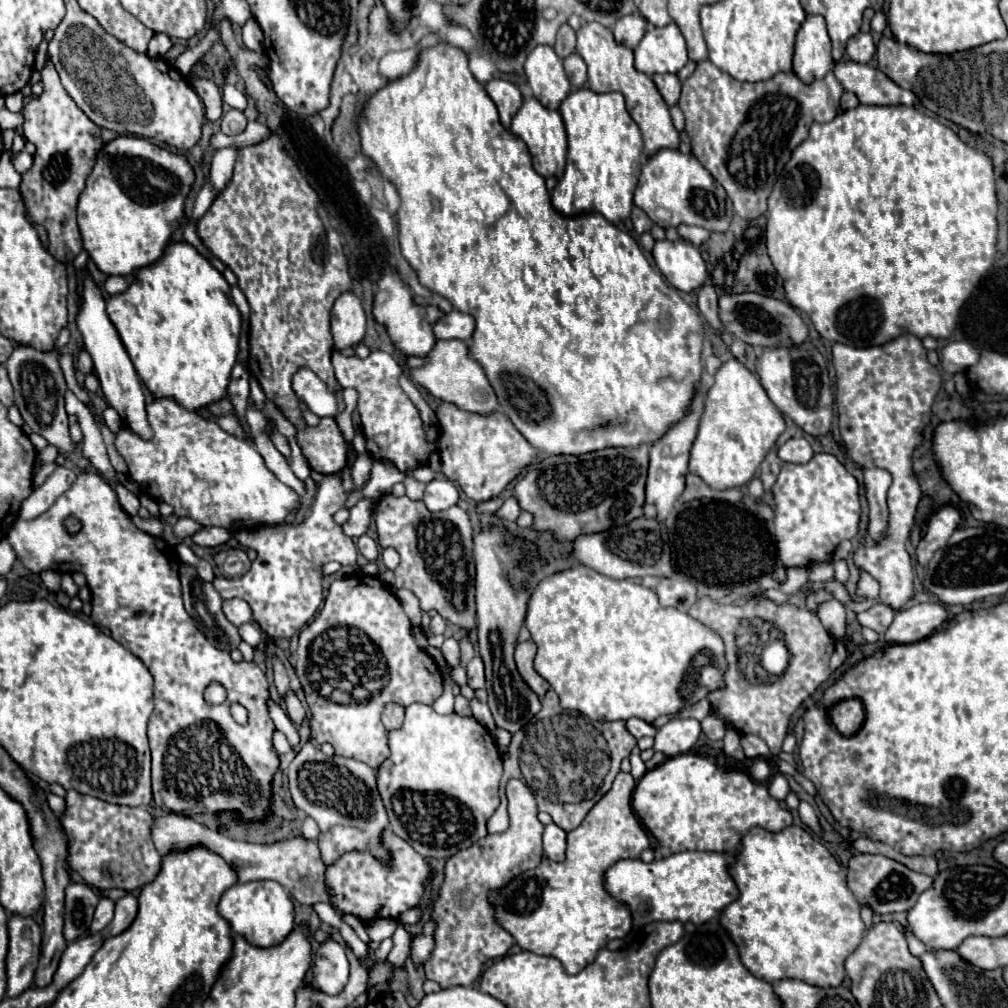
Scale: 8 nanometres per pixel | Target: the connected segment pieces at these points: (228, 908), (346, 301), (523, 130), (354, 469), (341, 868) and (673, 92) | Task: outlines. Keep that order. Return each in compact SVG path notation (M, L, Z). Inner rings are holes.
M271 880L233 884L221 896L219 914L229 922L235 934L245 936L249 944L259 948L271 948L273 944L281 944L281 940L285 940L285 936L289 936L289 932L293 932L295 928L295 910L291 896L281 884Z
M343 292L333 306L331 332L335 350L357 346L365 336L365 312L361 300L353 292Z
M525 98L519 112L513 116L511 132L527 144L527 150L533 158L533 168L543 178L549 178L549 176L561 178L563 176L565 158L567 158L567 132L565 132L563 118L557 110L549 110L549 108L541 106L535 98Z
M363 452L357 456L355 464L351 466L351 474L353 474L353 482L357 488L361 488L367 480L369 480L369 474L371 474L371 468L373 468L373 458Z
M391 828L381 834L381 844L389 852L389 860L377 860L371 852L347 852L325 870L325 888L337 912L353 914L365 926L377 918L397 920L401 912L419 904L423 884L431 872L427 858L415 852L411 844L401 840Z
M655 74L653 82L657 86L657 90L661 92L663 100L667 102L667 106L675 106L681 94L681 80L677 74Z

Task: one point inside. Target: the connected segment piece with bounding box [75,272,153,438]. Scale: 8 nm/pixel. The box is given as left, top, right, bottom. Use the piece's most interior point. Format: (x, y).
(119, 382)

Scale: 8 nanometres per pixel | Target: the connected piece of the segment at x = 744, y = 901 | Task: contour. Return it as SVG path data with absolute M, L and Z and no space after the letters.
M755 826L741 836L741 848L735 854L735 862L729 864L729 876L735 880L739 896L721 910L719 922L729 932L741 962L753 976L769 984L795 978L817 988L831 988L843 982L843 962L863 940L865 926L859 916L859 902L847 888L845 868L821 842L801 826L789 826L781 832Z

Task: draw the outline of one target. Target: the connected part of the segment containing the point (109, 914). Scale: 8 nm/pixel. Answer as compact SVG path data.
M101 898L101 900L99 900L99 904L97 904L97 908L95 908L93 924L91 924L91 928L89 928L89 934L101 932L101 930L111 922L111 918L113 918L113 906L115 906L115 902L109 900L109 898Z

